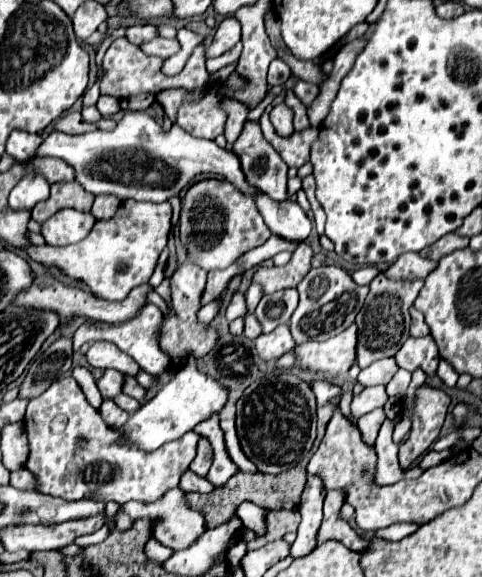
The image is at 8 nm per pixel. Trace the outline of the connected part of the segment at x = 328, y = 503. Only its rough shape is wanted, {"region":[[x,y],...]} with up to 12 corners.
{"region":[[328,491],[318,543],[334,539],[362,555],[372,539],[360,537],[340,517],[346,495]]}

